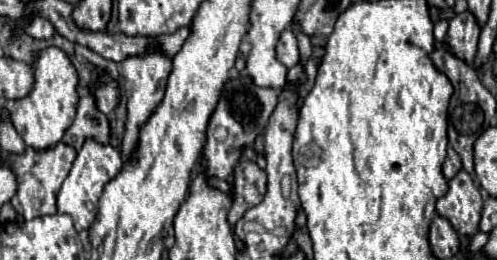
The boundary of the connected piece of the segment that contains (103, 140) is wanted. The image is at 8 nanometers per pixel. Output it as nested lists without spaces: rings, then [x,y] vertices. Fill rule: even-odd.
[[[86,94],[80,98],[74,122],[66,130],[66,136],[62,140],[64,140],[64,144],[70,144],[76,150],[80,150],[86,138],[94,138],[100,144],[108,144],[108,134],[110,134],[108,116],[104,116],[96,108],[92,94]]]

